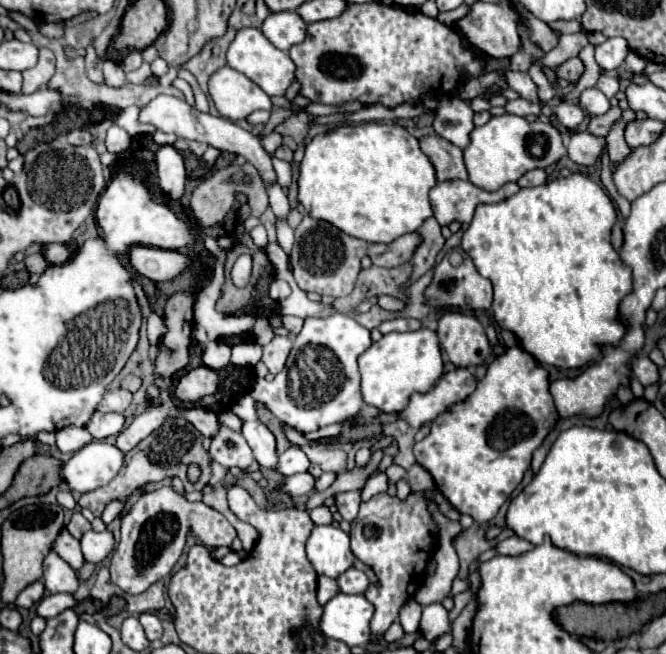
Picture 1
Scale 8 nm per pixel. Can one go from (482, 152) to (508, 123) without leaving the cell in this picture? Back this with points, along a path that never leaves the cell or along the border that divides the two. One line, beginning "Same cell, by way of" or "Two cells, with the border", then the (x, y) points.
Same cell, by way of (497, 140)

